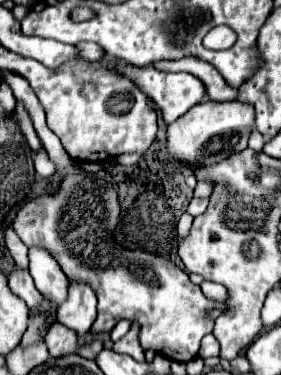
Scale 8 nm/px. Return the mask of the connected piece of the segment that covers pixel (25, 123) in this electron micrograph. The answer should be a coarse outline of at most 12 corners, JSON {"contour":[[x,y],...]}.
{"contour":[[16,102],[16,116],[30,148],[36,152],[42,144],[32,126],[24,104]]}

